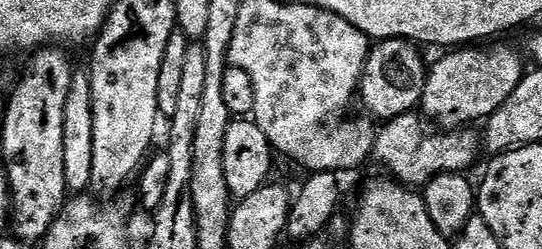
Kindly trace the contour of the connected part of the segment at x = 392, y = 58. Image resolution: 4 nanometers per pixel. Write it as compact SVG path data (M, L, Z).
M400 38L378 40L370 47L369 57L365 59L365 68L361 71L359 100L365 103L366 110L370 112L368 115L374 121L394 120L396 116L413 112L420 105L427 64L421 61L417 51L419 48L416 43Z

